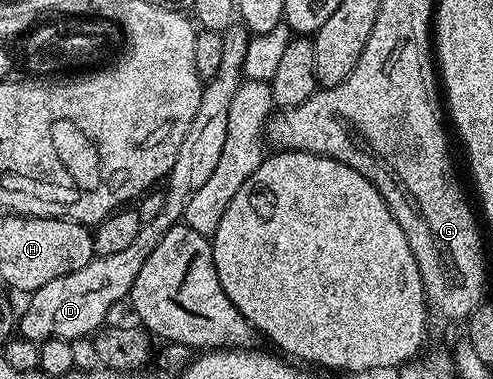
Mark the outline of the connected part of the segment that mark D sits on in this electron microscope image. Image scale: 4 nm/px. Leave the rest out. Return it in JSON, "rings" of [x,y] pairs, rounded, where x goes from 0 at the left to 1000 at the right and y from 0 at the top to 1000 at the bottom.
{"rings":[[[489,66],[469,69],[452,84],[452,150],[444,150],[444,182],[410,227],[404,288],[396,288],[396,319],[387,319],[387,340],[379,340],[379,361],[371,361],[363,404],[355,404],[355,435],[347,435],[333,485],[337,493],[331,493],[331,551],[314,562],[314,573],[288,586],[274,636],[266,636],[258,657],[241,668],[197,673],[176,699],[168,699],[168,710],[112,731],[112,741],[95,741],[95,752],[65,770],[57,781],[59,802],[51,823],[39,831],[39,873],[49,892],[69,900],[146,900],[187,887],[215,850],[211,842],[219,836],[221,818],[235,799],[252,802],[260,792],[274,731],[282,731],[282,710],[290,710],[290,689],[306,678],[314,646],[331,636],[339,612],[369,586],[379,536],[426,475],[428,456],[436,454],[458,369],[469,266],[493,211],[495,153],[507,100],[505,84]]]}

